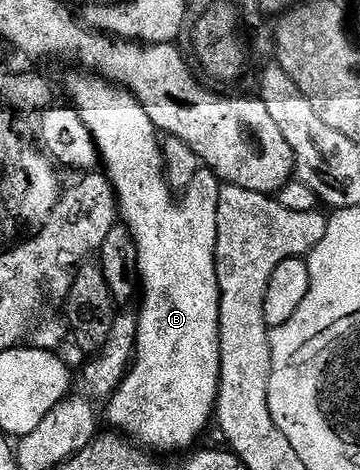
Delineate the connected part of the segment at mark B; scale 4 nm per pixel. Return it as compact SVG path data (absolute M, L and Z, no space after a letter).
M81 73L82 75L70 75L66 79L66 91L70 94L69 102L72 104L75 111L78 112L78 116L84 121L84 125L88 125L88 129L92 133L92 137L96 141L96 145L98 146L98 154L100 156L101 166L104 168L105 174L108 176L110 183L115 189L116 198L118 201L118 209L120 212L121 222L129 229L132 233L132 237L136 241L136 253L138 254L138 277L140 280L140 299L142 295L142 308L136 311L138 317L138 346L134 353L134 358L132 360L132 366L127 370L126 375L122 378L122 383L114 390L113 395L109 396L108 402L110 403L106 407L106 415L104 411L104 419L111 423L113 430L118 433L125 433L131 440L137 441L143 448L149 449L154 453L162 453L158 451L182 451L181 453L186 453L191 450L195 446L194 442L197 441L198 438L202 435L202 430L205 429L206 426L211 426L212 420L216 415L216 404L218 401L218 386L220 385L220 325L218 322L220 321L220 313L218 312L218 306L220 305L220 285L218 284L218 278L216 277L216 237L218 236L218 230L216 229L216 209L218 208L218 198L220 197L220 180L217 175L214 174L213 171L209 169L203 169L196 173L196 181L192 181L192 185L188 185L188 189L181 196L182 199L177 203L175 196L172 194L170 187L166 184L166 169L162 162L162 148L160 146L160 135L159 132L152 125L152 121L148 117L148 113L144 113L144 109L140 104L136 101L136 97L130 94L129 91L123 89L118 85L111 85L106 82L105 79L101 77L95 77L90 73Z

